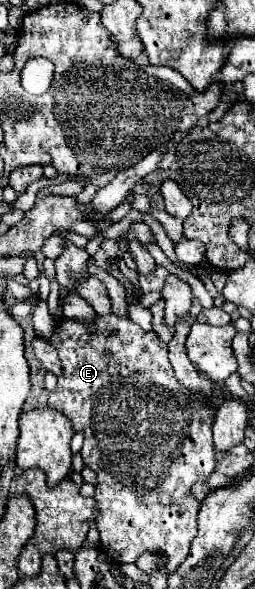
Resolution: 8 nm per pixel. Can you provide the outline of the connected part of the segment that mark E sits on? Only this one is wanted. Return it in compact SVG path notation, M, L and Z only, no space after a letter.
M107 314L107 316L97 316L97 320L93 324L85 324L85 322L71 322L69 318L59 320L59 324L55 326L53 336L49 338L49 344L57 350L61 366L63 366L63 374L57 378L57 388L53 392L49 392L49 408L57 408L61 414L65 414L71 422L73 422L73 430L75 432L83 432L85 442L83 442L83 462L85 466L93 468L97 474L97 490L95 490L95 502L97 502L97 528L101 534L101 550L105 550L105 554L111 558L113 564L125 564L125 562L135 562L139 558L139 554L143 552L159 552L167 558L167 570L173 572L181 566L181 562L187 558L189 554L189 546L193 542L193 538L197 536L197 512L199 512L199 502L191 496L191 486L195 482L203 482L207 480L207 474L211 474L215 470L215 450L213 450L213 442L211 442L211 426L215 422L215 414L217 408L221 406L219 402L215 406L203 406L203 402L199 402L199 398L195 398L195 408L191 404L191 398L185 398L183 394L187 394L187 390L177 382L173 370L171 370L171 362L167 358L167 344L159 342L159 338L155 338L155 332L145 332L139 324L131 322L129 316L117 316L117 314Z

